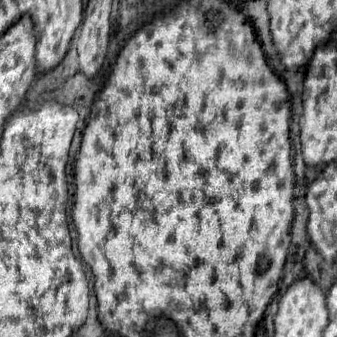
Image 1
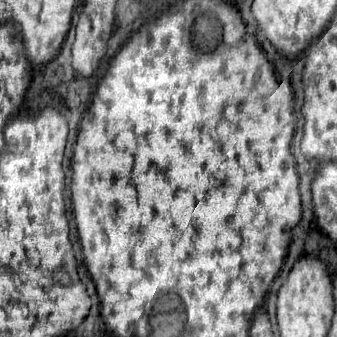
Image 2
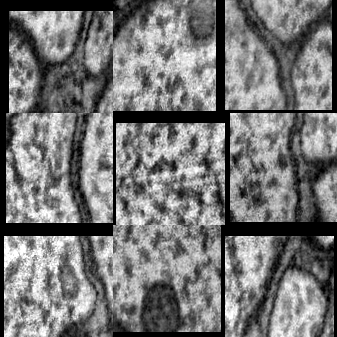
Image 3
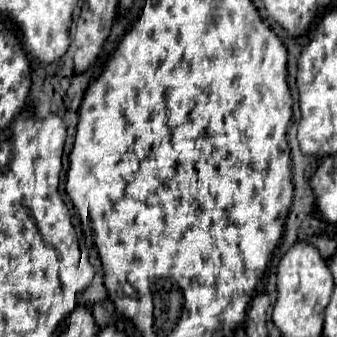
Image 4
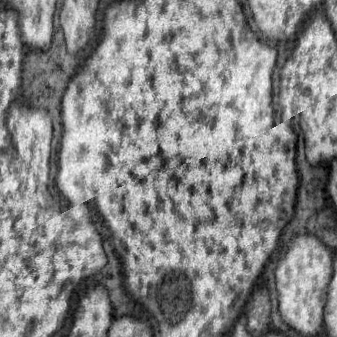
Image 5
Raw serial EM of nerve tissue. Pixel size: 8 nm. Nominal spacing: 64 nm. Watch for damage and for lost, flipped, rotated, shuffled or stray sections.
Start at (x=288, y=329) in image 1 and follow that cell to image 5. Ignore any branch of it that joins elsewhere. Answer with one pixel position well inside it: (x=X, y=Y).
(x=303, y=275)

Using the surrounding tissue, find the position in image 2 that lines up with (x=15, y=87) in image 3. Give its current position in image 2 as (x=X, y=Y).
(x=3, y=84)

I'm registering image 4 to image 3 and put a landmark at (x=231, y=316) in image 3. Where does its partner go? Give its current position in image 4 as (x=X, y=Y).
(x=237, y=295)

